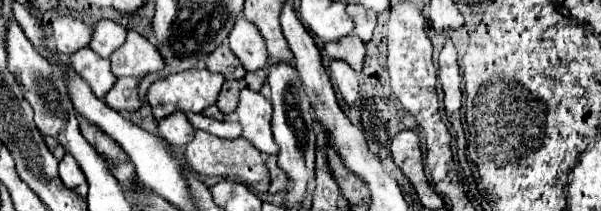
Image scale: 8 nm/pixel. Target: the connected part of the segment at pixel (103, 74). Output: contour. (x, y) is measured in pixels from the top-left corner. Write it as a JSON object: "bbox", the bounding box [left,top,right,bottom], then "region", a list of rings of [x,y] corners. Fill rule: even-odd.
{"bbox":[70,48,116,100],"region":[[[82,48],[70,56],[70,66],[90,84],[92,92],[102,100],[104,94],[114,86],[116,76],[110,70],[110,60],[98,56],[92,48]]]}

